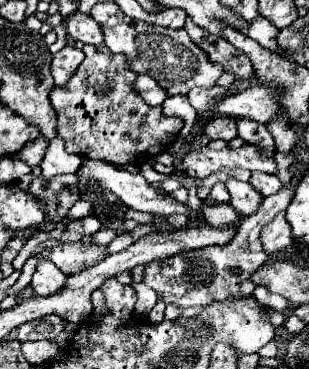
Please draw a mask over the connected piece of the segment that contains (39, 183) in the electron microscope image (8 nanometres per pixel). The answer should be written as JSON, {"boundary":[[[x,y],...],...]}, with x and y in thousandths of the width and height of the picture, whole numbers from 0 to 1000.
{"boundary":[[[94,469],[55,496],[61,507],[100,518],[113,534],[139,539],[152,566],[152,604],[197,604],[217,588],[217,572],[236,561],[236,550],[256,545],[249,474],[184,474],[172,485],[139,485],[133,474],[113,480],[107,469]]]}

